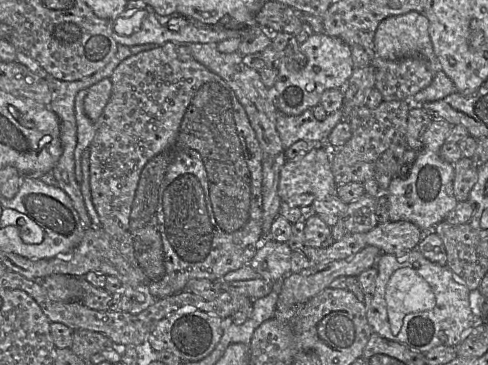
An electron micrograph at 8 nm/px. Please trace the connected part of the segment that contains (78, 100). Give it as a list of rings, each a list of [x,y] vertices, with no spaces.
[[[87,89],[80,90],[75,98],[75,117],[77,124],[77,145],[75,149],[75,174],[78,184],[82,181],[82,155],[88,149],[94,139],[95,123],[85,113],[84,99]]]

